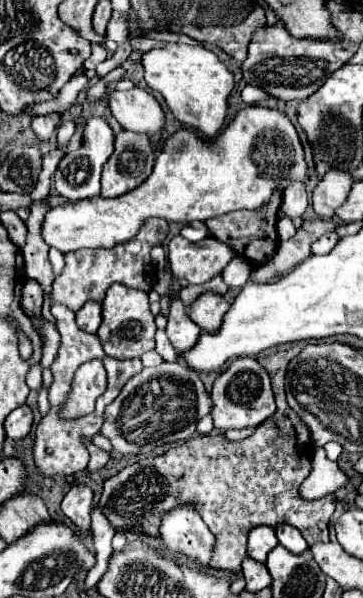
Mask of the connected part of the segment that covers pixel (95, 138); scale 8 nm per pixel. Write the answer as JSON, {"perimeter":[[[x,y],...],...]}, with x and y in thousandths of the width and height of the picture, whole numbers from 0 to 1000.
{"perimeter":[[[253,196],[231,209],[231,226],[226,226],[226,242],[215,253],[176,259],[171,269],[160,273],[160,283],[149,289],[149,313],[154,319],[198,336],[220,333],[248,333],[259,326],[275,326],[275,286],[281,276],[298,269],[303,256],[314,253],[314,222],[298,212],[287,196]]]}

